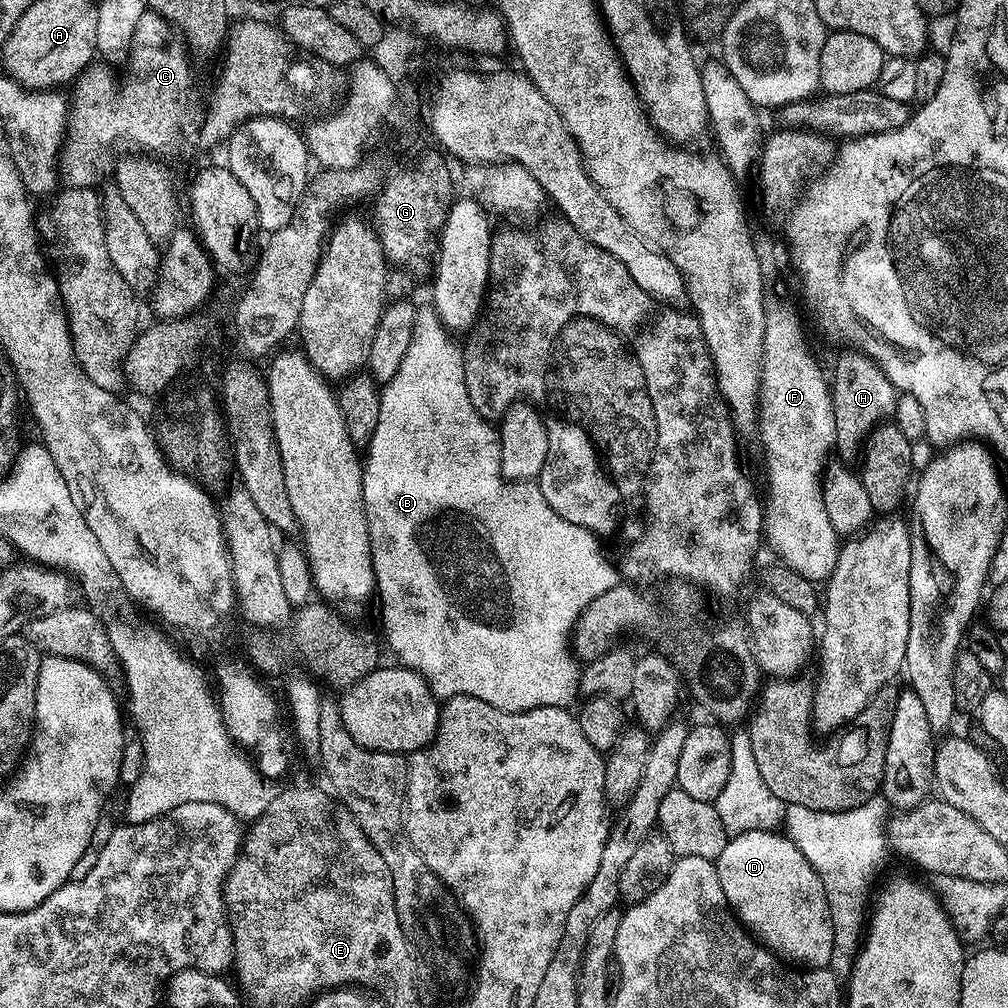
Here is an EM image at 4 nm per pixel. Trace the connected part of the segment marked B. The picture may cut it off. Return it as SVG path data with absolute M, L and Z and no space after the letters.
M423 306L417 307L416 321L414 322L414 338L410 338L410 346L406 350L406 358L402 358L402 366L398 370L398 374L394 374L394 378L390 378L390 382L383 385L380 394L380 409L378 410L378 430L374 430L374 438L370 438L370 442L366 446L366 455L362 460L364 470L364 477L362 478L362 498L364 499L364 509L366 510L366 518L368 519L372 573L376 579L374 592L377 597L380 595L380 620L384 623L385 632L383 632L383 635L386 637L387 647L389 644L392 647L393 654L400 659L397 661L403 667L413 668L414 671L420 673L432 685L432 693L441 702L454 698L455 696L469 696L470 698L482 698L482 702L490 702L490 706L494 706L498 710L506 710L507 712L529 712L542 706L568 708L571 705L571 700L575 696L578 696L580 692L580 674L582 671L581 665L573 659L568 649L572 627L576 625L576 619L582 614L582 610L586 610L586 606L590 606L590 602L594 602L594 598L598 598L598 594L606 594L606 590L617 587L618 580L616 578L618 579L618 568L613 561L611 564L600 553L600 545L602 544L596 534L588 529L584 529L582 526L570 525L564 521L544 501L542 495L537 494L535 491L533 491L534 493L528 492L525 496L515 496L514 493L508 492L509 485L506 483L503 474L500 473L500 437L497 431L487 421L477 415L470 404L470 397L466 390L466 382L463 381L463 358L461 351L459 349L454 350L444 335L446 335L446 332L443 324L436 317L436 309L431 306L425 306L425 308Z

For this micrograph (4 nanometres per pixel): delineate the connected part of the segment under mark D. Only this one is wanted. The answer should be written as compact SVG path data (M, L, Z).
M773 830L732 836L714 863L733 916L769 952L804 970L831 965L834 926L826 890L814 866L787 835Z

